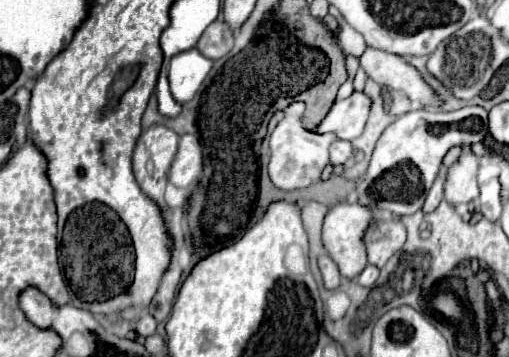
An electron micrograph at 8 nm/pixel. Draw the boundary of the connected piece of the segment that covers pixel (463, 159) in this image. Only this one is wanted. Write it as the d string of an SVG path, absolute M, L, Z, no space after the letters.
M464 147L460 159L448 167L444 185L444 195L448 203L470 203L474 197L478 197L478 161L480 159L470 151L470 147Z

